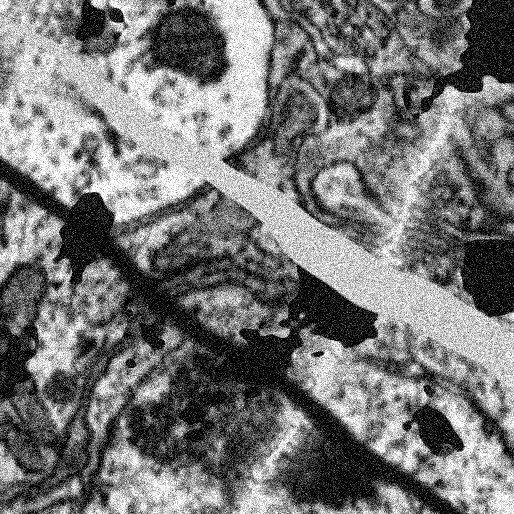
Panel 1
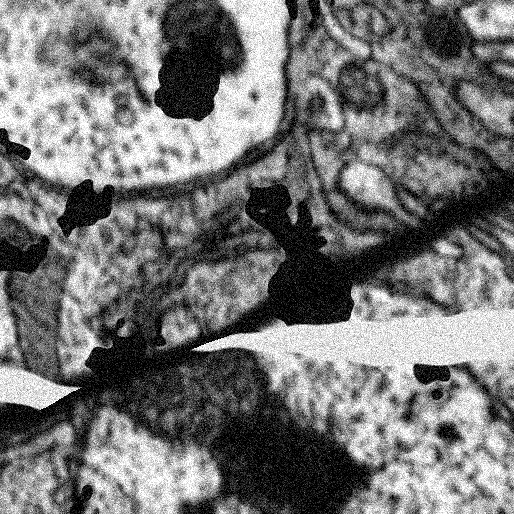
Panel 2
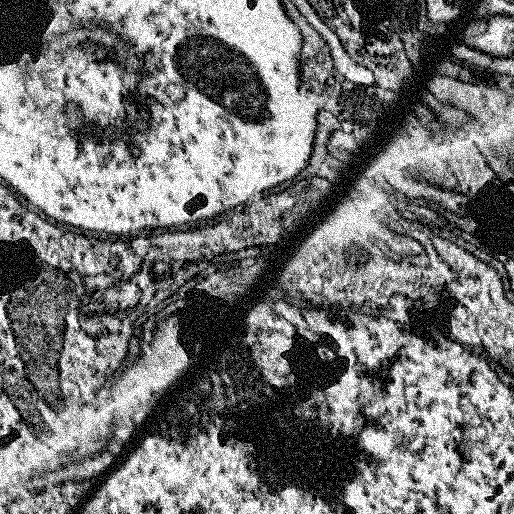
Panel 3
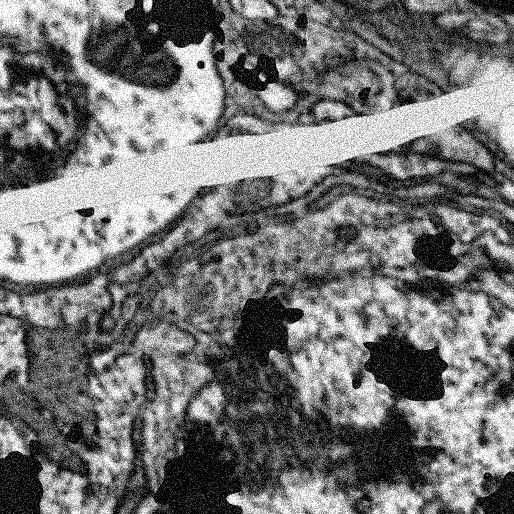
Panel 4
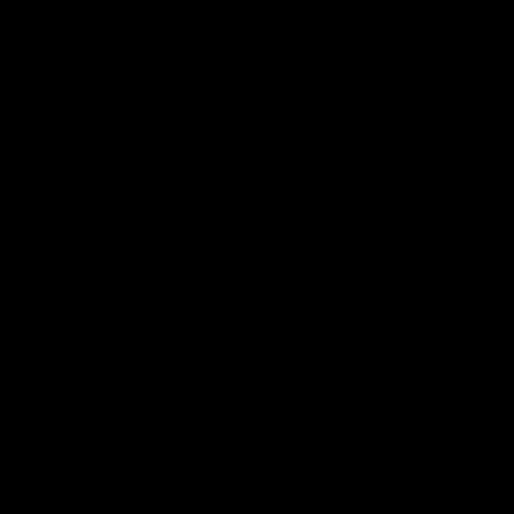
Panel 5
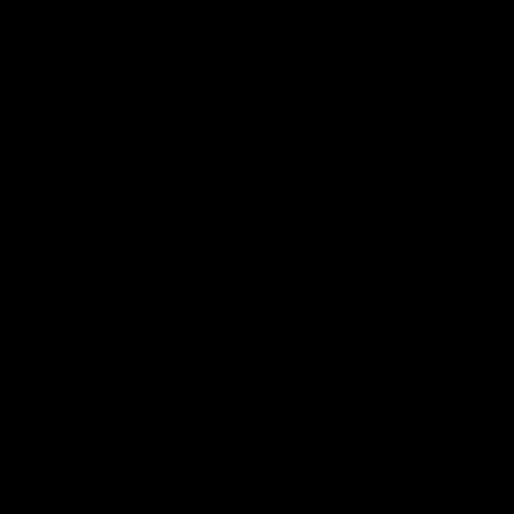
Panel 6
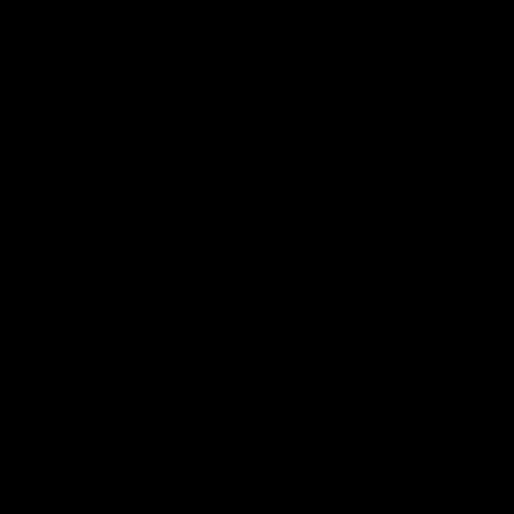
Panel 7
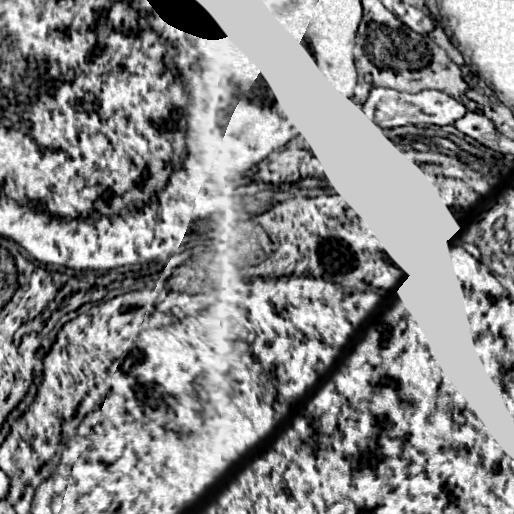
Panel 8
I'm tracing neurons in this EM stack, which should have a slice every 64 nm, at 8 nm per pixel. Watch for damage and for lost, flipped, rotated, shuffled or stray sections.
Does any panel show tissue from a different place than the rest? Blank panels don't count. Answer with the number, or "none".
none

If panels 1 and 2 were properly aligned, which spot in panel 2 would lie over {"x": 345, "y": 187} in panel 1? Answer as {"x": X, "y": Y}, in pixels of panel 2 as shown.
{"x": 358, "y": 196}

